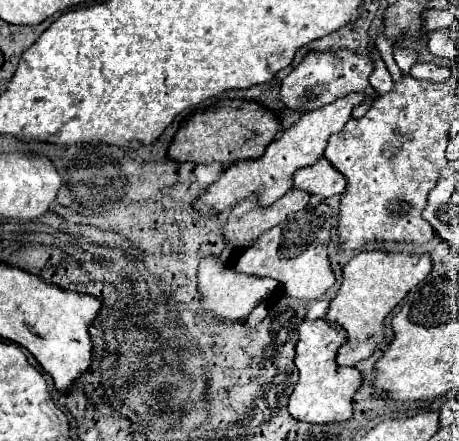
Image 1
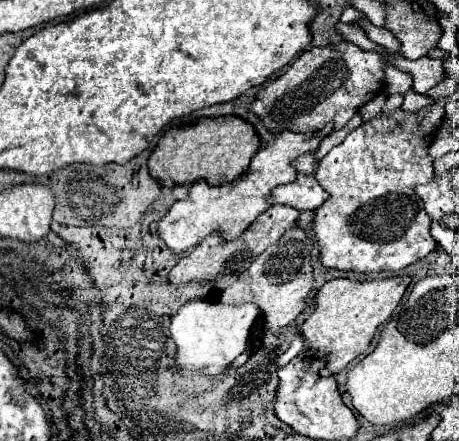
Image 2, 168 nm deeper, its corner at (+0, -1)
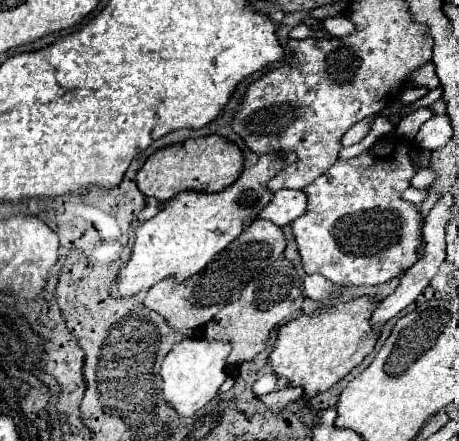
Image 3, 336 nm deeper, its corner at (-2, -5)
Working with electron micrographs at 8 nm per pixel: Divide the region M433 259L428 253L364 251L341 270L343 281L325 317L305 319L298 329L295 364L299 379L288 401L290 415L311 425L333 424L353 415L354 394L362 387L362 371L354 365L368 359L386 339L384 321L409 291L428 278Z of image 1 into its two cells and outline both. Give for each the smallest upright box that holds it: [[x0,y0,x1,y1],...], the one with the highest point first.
[[325,249,432,366],[288,317,362,425]]

